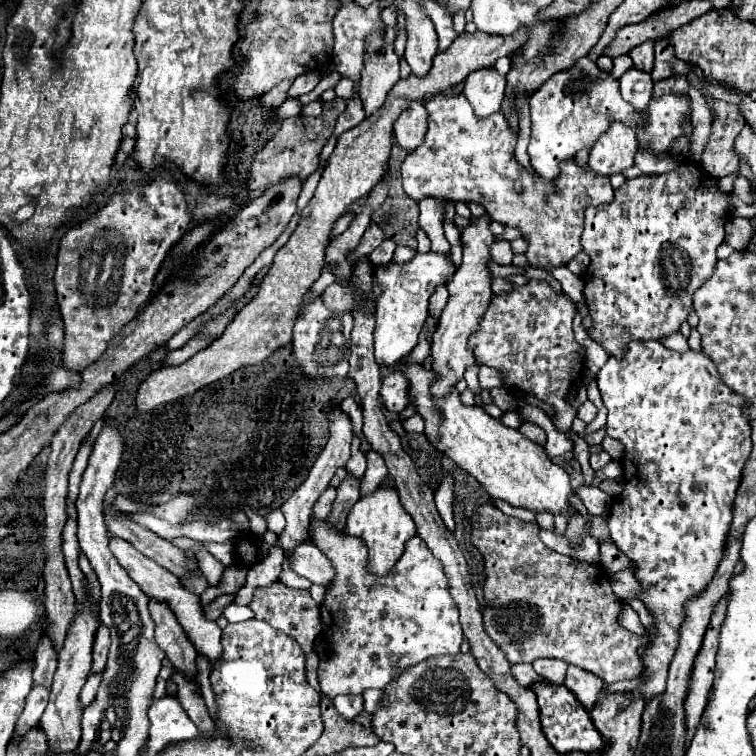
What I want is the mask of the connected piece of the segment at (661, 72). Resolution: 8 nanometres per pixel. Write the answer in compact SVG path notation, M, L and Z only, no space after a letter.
M666 39L656 41L656 45L654 45L654 69L650 73L654 83L668 79L672 75L688 75L692 71L694 71L694 67L690 67L684 61L678 61L674 57L674 51L670 49L670 43Z

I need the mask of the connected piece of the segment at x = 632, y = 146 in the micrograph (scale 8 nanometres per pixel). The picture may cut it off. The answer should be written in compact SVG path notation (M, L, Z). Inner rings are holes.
M612 121L608 131L594 143L588 167L598 175L614 175L634 165L636 155L636 129L622 121Z

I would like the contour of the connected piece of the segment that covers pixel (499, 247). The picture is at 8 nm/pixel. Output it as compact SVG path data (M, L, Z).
M495 241L491 247L490 253L491 258L495 263L498 263L499 265L512 264L514 254L508 241Z

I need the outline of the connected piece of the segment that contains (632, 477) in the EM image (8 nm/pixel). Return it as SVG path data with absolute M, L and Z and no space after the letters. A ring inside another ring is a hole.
M630 341L626 353L620 359L610 355L598 373L598 389L608 409L608 435L624 445L624 491L614 497L610 505L610 539L630 561L634 561L634 577L642 583L638 597L654 617L654 627L646 629L644 635L648 645L646 649L638 649L638 657L644 665L640 677L646 681L626 693L626 701L620 709L628 707L632 699L650 701L666 691L668 667L678 649L678 633L686 617L684 605L706 589L722 561L736 489L740 485L744 463L752 451L750 419L744 415L746 399L728 389L720 379L714 361L706 353L688 349L682 355L680 363L680 353L666 349L658 341ZM682 387L684 415L680 415Z

